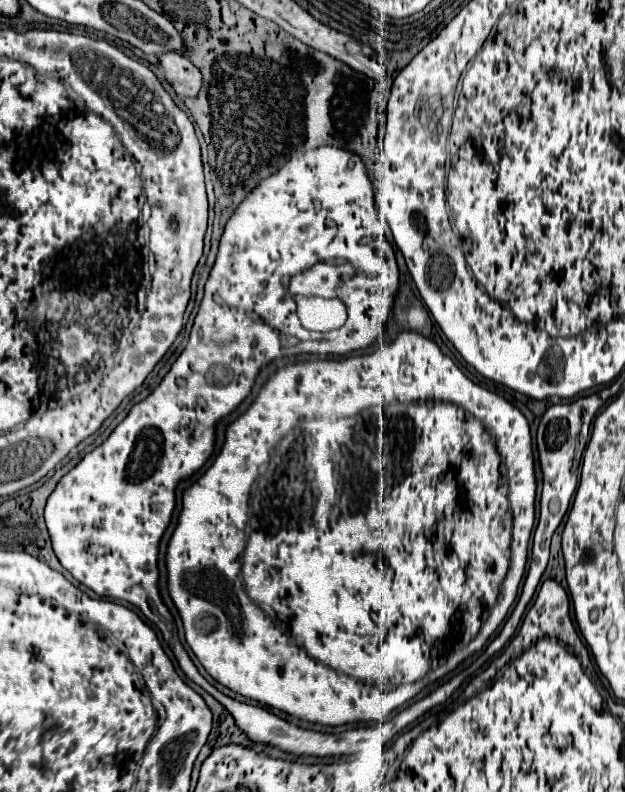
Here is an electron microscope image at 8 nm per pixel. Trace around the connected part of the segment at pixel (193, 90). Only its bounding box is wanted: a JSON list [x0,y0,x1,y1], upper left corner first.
[159,52,201,96]

